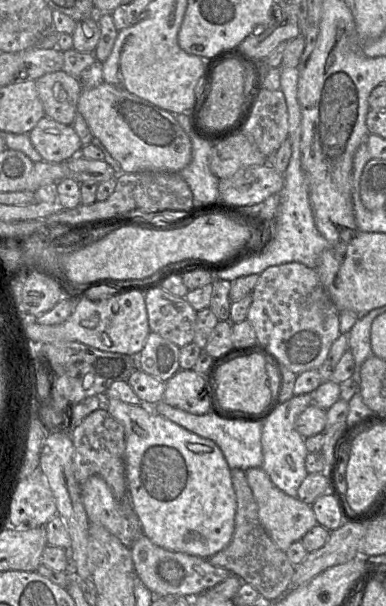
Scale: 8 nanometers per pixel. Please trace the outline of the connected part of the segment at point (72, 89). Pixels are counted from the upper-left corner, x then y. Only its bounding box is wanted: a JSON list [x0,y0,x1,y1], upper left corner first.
[35,70,82,125]

